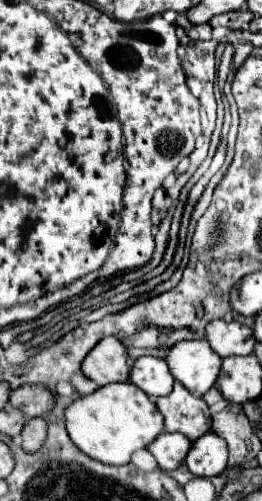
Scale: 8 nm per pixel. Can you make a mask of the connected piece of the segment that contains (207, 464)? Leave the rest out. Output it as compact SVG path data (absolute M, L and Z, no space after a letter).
M206 433L192 443L192 449L186 457L186 465L196 477L214 477L224 473L228 465L226 441L214 433Z

